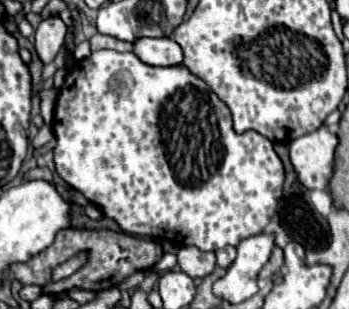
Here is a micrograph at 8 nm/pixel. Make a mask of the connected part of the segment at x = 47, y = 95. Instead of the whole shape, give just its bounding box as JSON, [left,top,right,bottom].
[41,88,57,124]

